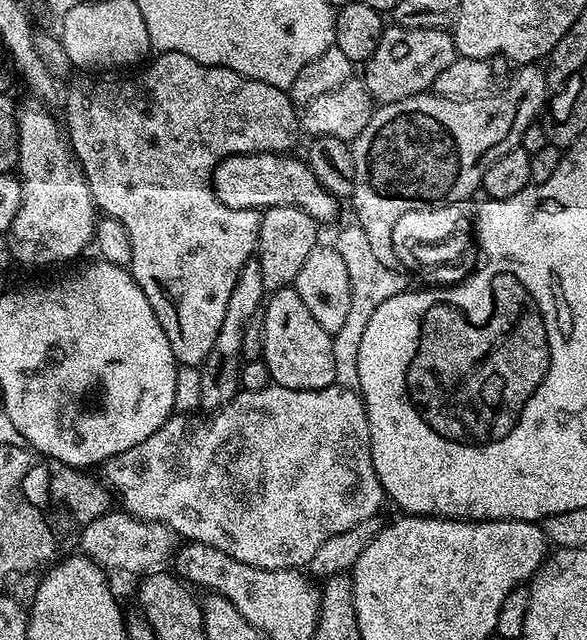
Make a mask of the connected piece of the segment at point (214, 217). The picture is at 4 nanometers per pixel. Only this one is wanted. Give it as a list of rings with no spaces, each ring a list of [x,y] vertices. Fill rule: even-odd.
[[[165,50],[155,56],[157,58],[153,57],[143,67],[145,70],[141,74],[134,75],[133,78],[100,78],[97,82],[74,83],[68,90],[68,99],[64,102],[64,114],[68,117],[66,134],[72,143],[76,159],[80,161],[80,167],[84,169],[84,175],[90,184],[92,199],[97,207],[107,217],[117,218],[130,236],[132,279],[136,281],[138,288],[142,288],[146,300],[150,300],[150,308],[154,308],[154,316],[158,316],[158,324],[162,332],[166,332],[166,340],[170,340],[170,348],[174,352],[177,363],[181,367],[196,368],[204,363],[210,348],[214,348],[214,340],[218,340],[218,332],[226,316],[226,304],[230,304],[230,294],[234,292],[234,284],[238,284],[238,272],[242,272],[242,268],[257,253],[260,240],[261,211],[239,210],[222,204],[222,200],[218,200],[212,187],[212,174],[216,171],[216,165],[221,158],[229,158],[231,154],[291,151],[293,149],[291,146],[296,142],[296,130],[298,134],[298,110],[285,91],[274,88],[270,84],[262,84],[262,80],[247,78],[230,68],[198,64],[198,60],[190,60],[190,56],[182,52]]]

